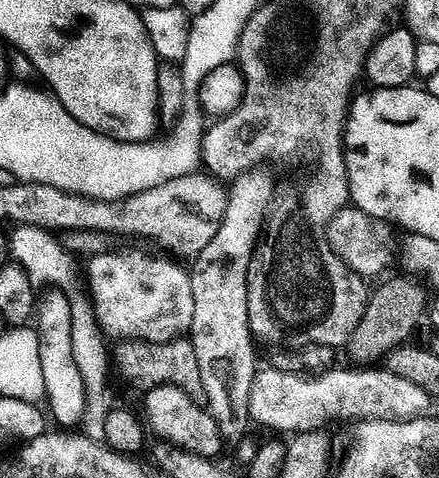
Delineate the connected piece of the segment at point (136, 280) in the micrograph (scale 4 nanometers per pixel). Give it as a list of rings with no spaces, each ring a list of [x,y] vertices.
[[[120,248],[117,252],[93,252],[87,257],[87,290],[105,333],[113,332],[120,340],[162,342],[183,337],[191,329],[194,298],[190,295],[188,272],[180,269],[175,259],[160,256]]]

